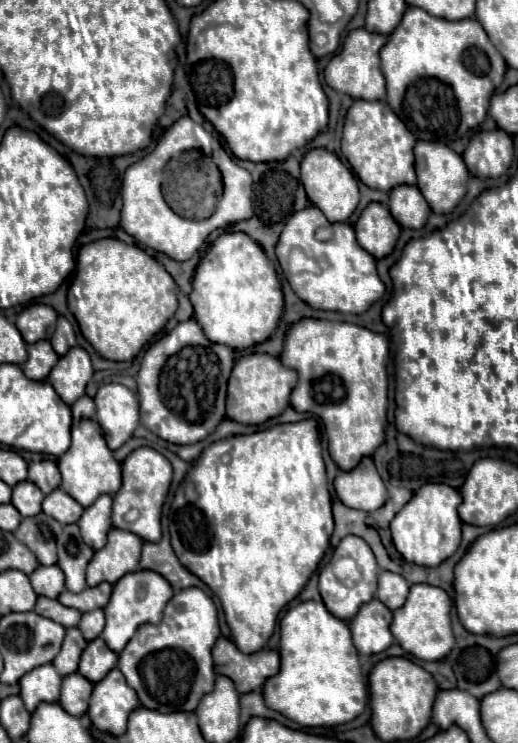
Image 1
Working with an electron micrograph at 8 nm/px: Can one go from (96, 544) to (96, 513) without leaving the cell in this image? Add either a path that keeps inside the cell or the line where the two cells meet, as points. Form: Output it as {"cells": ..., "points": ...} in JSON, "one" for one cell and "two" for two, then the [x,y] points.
{"cells":"one","points":[[94,527]]}

